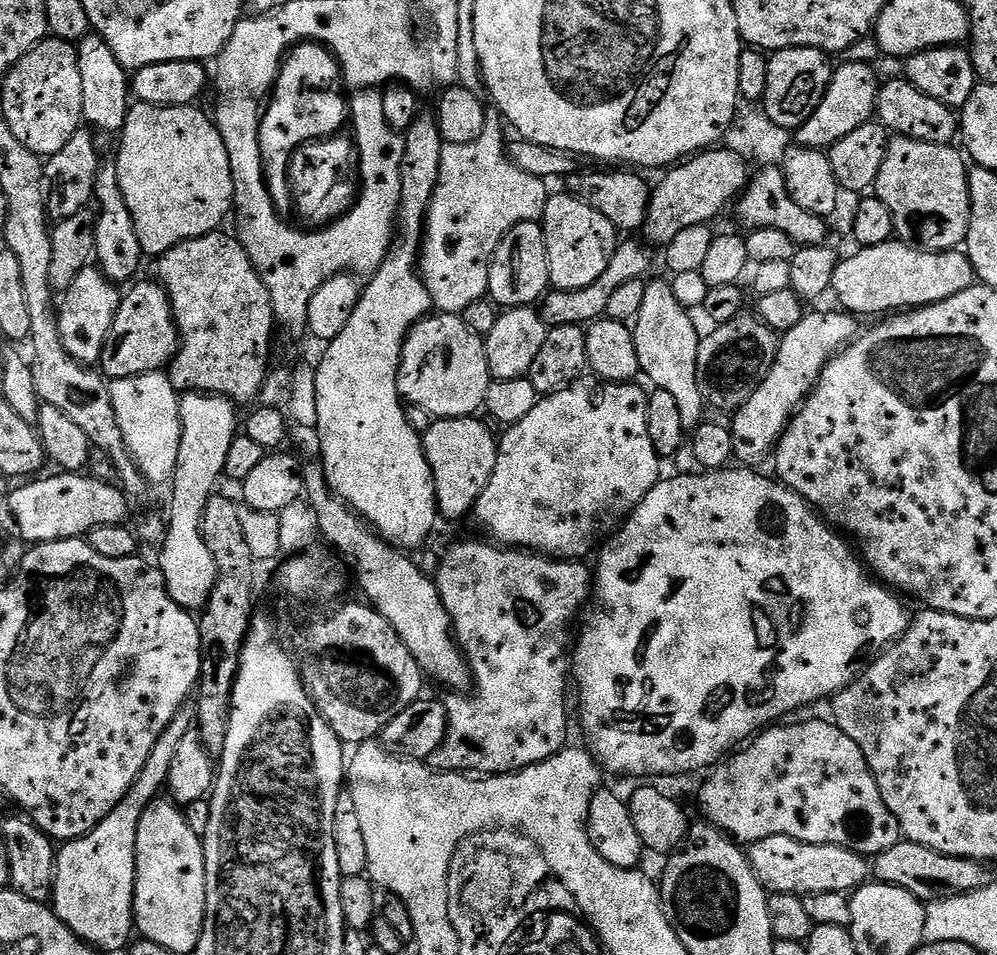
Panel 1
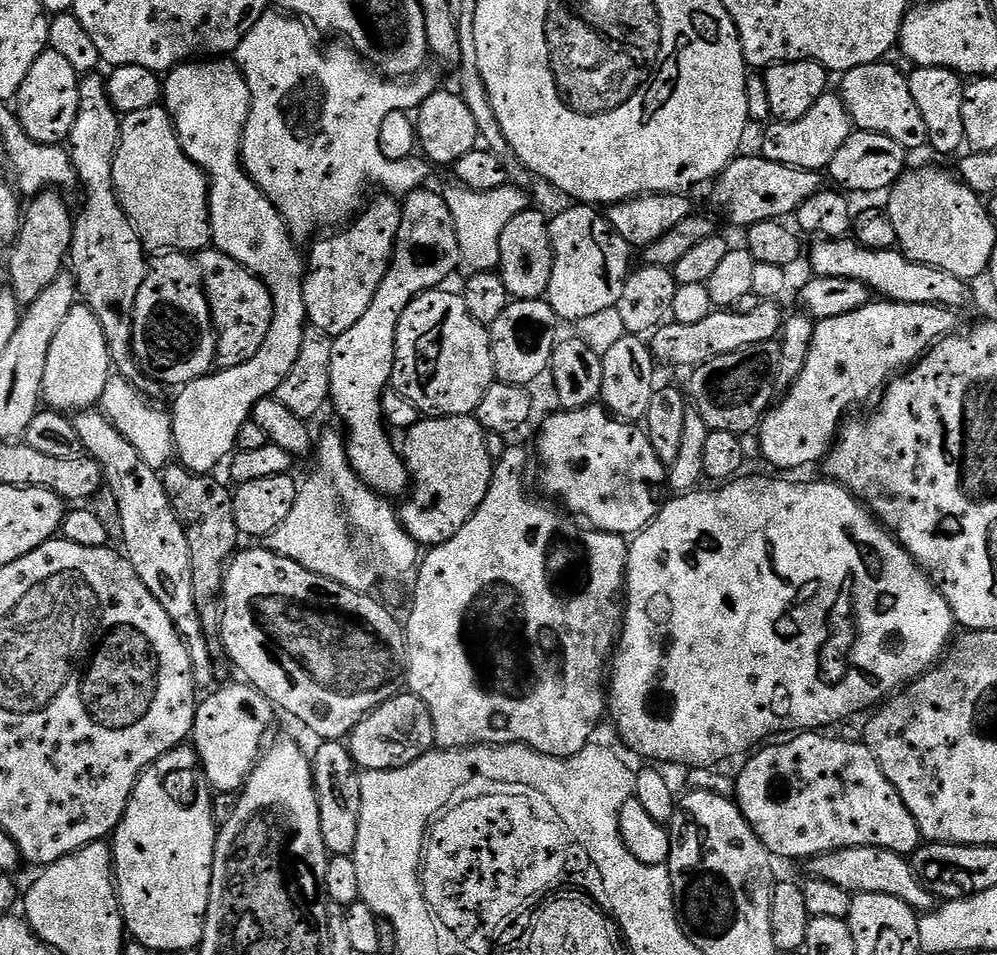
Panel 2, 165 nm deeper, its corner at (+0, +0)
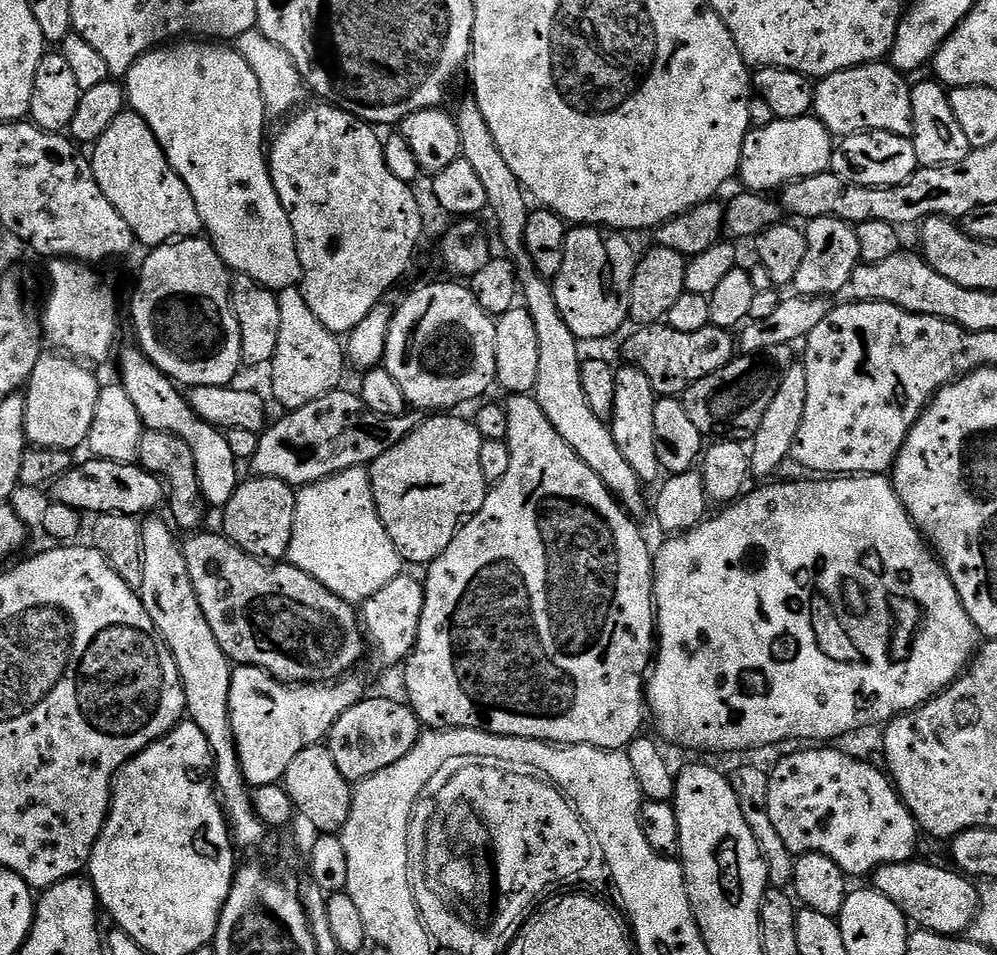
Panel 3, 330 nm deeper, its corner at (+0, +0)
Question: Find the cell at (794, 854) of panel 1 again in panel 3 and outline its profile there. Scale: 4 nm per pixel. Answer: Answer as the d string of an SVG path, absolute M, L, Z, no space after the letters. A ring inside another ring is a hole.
M913 858L907 864L887 864L876 869L870 877L870 884L875 891L890 898L890 902L894 902L894 906L898 906L917 929L959 937L972 927L972 920L980 909L980 890L969 877L948 868L923 864L920 858Z

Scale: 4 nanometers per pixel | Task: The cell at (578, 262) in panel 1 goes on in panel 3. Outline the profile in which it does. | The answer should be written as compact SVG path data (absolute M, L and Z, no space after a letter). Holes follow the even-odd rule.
M572 226L568 228L568 237L564 239L564 257L554 277L552 293L558 302L558 310L575 334L577 341L604 340L612 336L625 323L629 323L630 286L636 269L637 253L632 253L632 244L627 235L611 228L595 226Z

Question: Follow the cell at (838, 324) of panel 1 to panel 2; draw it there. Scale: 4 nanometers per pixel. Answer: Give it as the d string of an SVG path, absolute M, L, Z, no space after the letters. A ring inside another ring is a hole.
M869 302L866 306L838 318L819 321L802 372L798 374L792 387L765 412L760 422L758 437L760 436L761 454L776 468L804 468L807 464L818 463L819 460L821 463L832 451L842 421L851 413L848 411L855 404L866 403L872 395L875 397L883 393L890 378L901 370L911 368L937 340L953 335L957 331L956 315L953 309L945 308L942 304Z

